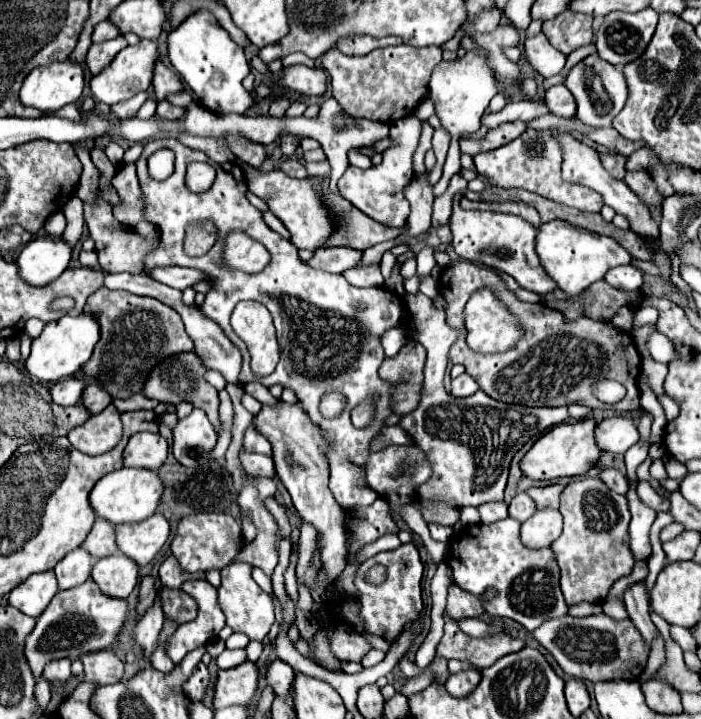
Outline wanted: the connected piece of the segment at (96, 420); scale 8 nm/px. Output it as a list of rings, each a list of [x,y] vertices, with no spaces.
[[[109,405],[103,413],[93,415],[83,425],[69,431],[67,439],[75,449],[87,455],[101,455],[113,449],[121,439],[121,419],[119,411]]]

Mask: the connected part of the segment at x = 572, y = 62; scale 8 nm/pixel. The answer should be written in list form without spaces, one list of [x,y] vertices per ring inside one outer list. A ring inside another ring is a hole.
[[[595,42],[591,43],[591,45],[581,47],[575,50],[573,53],[568,55],[565,67],[563,67],[563,73],[561,73],[561,77],[565,77],[567,73],[574,67],[577,63],[583,60],[585,57],[597,52],[595,47]]]

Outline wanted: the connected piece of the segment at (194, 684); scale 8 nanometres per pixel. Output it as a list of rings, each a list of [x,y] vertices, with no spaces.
[[[200,662],[197,669],[193,671],[193,675],[189,677],[189,681],[185,683],[185,693],[189,693],[191,701],[203,701],[207,693],[207,685],[209,685],[209,669]]]

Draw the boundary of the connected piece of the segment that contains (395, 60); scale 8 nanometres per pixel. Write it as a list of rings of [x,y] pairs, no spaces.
[[[399,45],[375,49],[365,57],[347,57],[337,47],[331,47],[319,57],[319,61],[333,79],[333,97],[349,115],[393,123],[409,115],[421,101],[431,71],[441,61],[441,47],[417,49]]]

